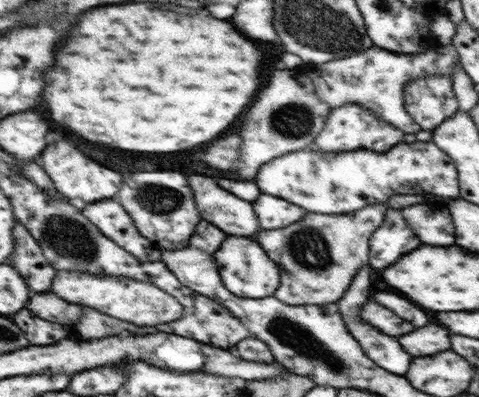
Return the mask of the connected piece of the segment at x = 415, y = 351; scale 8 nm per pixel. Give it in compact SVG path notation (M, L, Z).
M440 326L416 328L414 332L400 336L398 342L412 356L430 356L442 350L450 350L450 334Z

